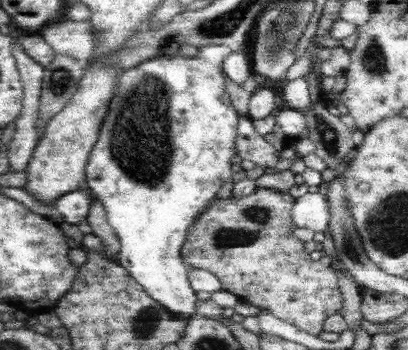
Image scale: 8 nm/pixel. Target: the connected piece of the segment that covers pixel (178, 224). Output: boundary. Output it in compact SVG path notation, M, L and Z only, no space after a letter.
M209 45L200 50L198 57L185 57L177 55L177 57L157 57L153 61L147 61L139 67L127 69L119 81L119 89L117 95L113 97L109 115L105 117L105 125L101 129L101 137L97 141L97 145L93 147L93 152L90 156L90 161L87 167L87 186L94 192L97 199L101 199L105 211L107 213L108 223L113 227L117 238L120 241L120 252L118 263L121 264L129 275L141 286L141 290L145 292L153 302L157 303L159 308L172 319L178 323L189 323L191 317L197 313L198 299L196 292L191 288L188 280L189 267L185 265L182 260L180 251L182 243L187 235L187 227L193 223L197 215L201 214L205 207L208 206L209 201L214 199L219 192L219 189L224 185L227 179L231 179L231 159L235 155L233 140L236 134L236 127L238 124L239 114L233 107L230 96L227 95L223 78L220 74L221 61L227 57L232 49L226 45Z

